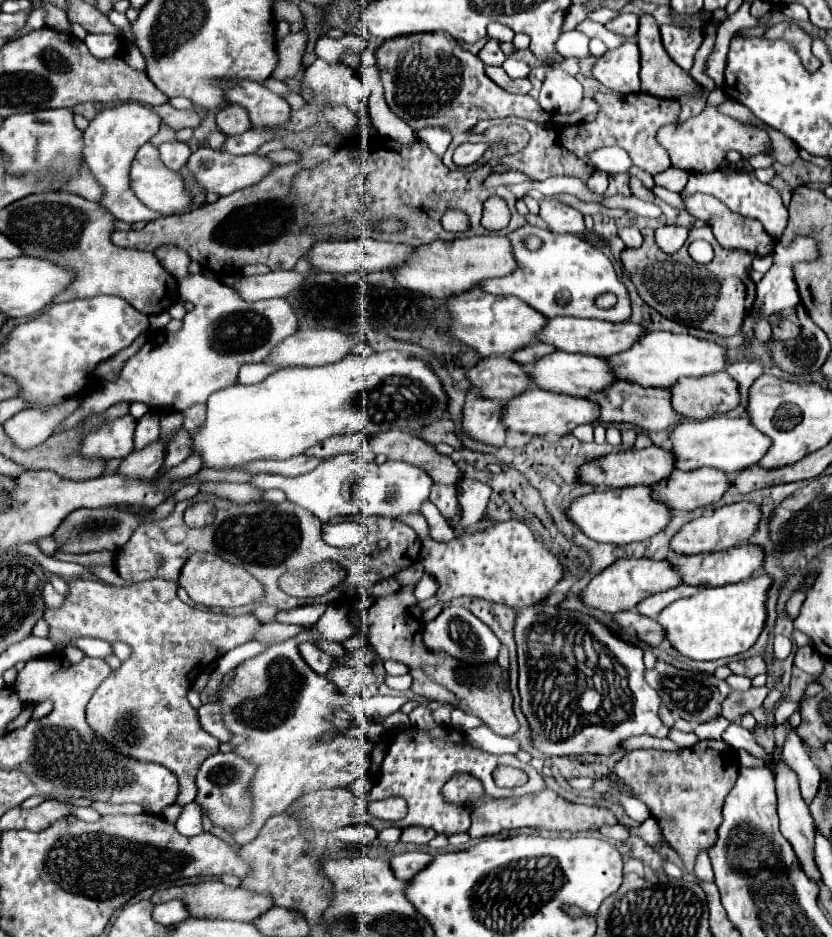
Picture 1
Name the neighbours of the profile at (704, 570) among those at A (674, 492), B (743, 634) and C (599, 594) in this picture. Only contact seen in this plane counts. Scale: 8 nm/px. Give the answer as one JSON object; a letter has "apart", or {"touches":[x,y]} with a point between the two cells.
{"A":"apart","B":{"touches":[730,583]},"C":{"touches":[677,568]}}

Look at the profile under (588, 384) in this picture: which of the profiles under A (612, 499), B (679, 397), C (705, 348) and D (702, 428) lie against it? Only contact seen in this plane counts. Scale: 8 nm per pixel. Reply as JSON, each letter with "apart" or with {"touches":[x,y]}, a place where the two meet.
{"A":"apart","B":"apart","C":{"touches":[612,368]},"D":"apart"}

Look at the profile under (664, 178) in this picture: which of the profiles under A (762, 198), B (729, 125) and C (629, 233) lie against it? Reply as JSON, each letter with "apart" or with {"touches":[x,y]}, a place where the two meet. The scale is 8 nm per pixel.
{"A":{"touches":[686,183]},"B":{"touches":[681,168]},"C":"apart"}

